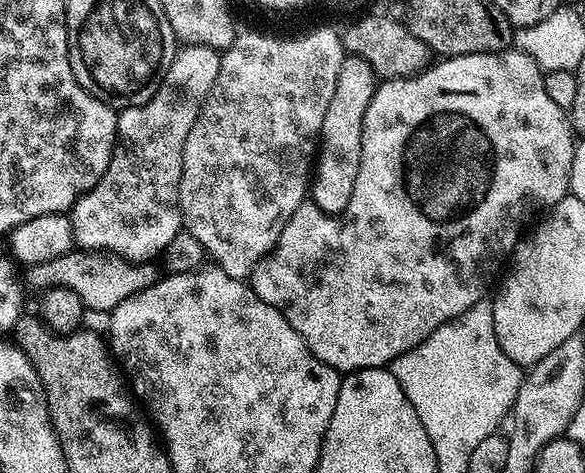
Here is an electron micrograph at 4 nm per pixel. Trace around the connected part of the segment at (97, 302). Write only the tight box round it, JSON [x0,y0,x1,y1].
[24,248,160,312]

